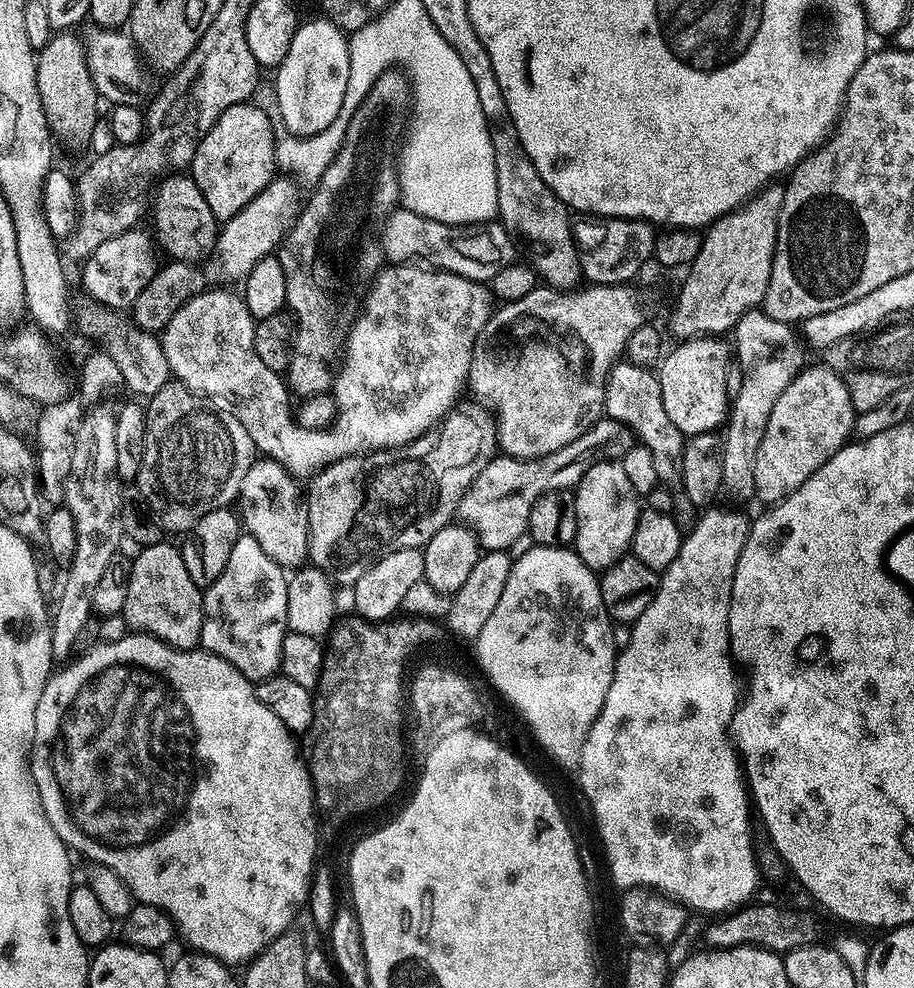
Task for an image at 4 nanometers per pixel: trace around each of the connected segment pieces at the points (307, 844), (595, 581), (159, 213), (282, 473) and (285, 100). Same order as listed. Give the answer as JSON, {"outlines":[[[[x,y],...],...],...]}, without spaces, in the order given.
{"outlines":[[[[128,635],[132,636],[124,636],[121,640],[108,640],[105,644],[94,645],[89,652],[82,653],[80,657],[77,655],[75,658],[69,659],[63,666],[57,667],[52,675],[48,677],[46,690],[42,690],[44,700],[76,700],[76,704],[72,704],[72,712],[68,712],[68,716],[64,716],[62,732],[58,734],[52,747],[52,768],[57,776],[58,786],[61,787],[62,794],[68,802],[68,808],[78,827],[89,836],[93,845],[100,844],[101,852],[97,854],[95,861],[97,865],[106,867],[114,874],[118,874],[118,878],[122,878],[122,882],[126,882],[126,886],[132,891],[133,897],[139,903],[163,908],[171,919],[176,922],[181,937],[186,938],[191,949],[204,955],[212,956],[229,966],[249,963],[274,938],[281,936],[293,925],[291,922],[296,914],[296,908],[299,904],[301,907],[308,898],[308,888],[312,884],[312,873],[318,864],[318,861],[316,861],[316,830],[318,830],[318,823],[311,817],[311,813],[317,810],[317,806],[308,765],[302,759],[302,756],[296,753],[297,737],[289,732],[286,726],[282,726],[282,722],[278,722],[278,718],[270,710],[266,710],[266,706],[262,706],[262,702],[258,702],[253,681],[246,679],[234,666],[230,666],[230,662],[218,658],[213,652],[172,648],[168,644],[162,643],[161,640],[157,640],[154,636]]],[[[539,546],[529,547],[529,552],[524,552],[519,557],[513,559],[510,578],[506,578],[506,590],[502,590],[502,598],[498,598],[498,606],[494,606],[494,614],[482,626],[482,634],[478,634],[474,641],[476,647],[476,660],[480,663],[480,668],[488,677],[487,683],[499,684],[512,700],[520,704],[524,714],[536,724],[536,733],[539,733],[540,740],[547,744],[552,753],[559,756],[559,761],[564,770],[576,770],[580,767],[582,758],[582,746],[586,742],[586,734],[590,730],[592,723],[598,718],[602,710],[602,702],[606,702],[606,690],[610,690],[610,682],[614,678],[614,666],[618,655],[618,643],[612,637],[612,627],[614,621],[609,616],[606,606],[602,602],[600,593],[600,581],[597,573],[586,567],[582,558],[571,547],[567,548],[542,548]]],[[[168,174],[160,182],[152,196],[151,231],[154,233],[155,243],[163,251],[165,248],[172,260],[199,261],[200,255],[203,257],[212,251],[218,222],[214,214],[210,214],[210,206],[206,203],[206,198],[202,198],[202,190],[198,190],[191,175]]],[[[267,458],[253,459],[250,470],[246,470],[246,478],[242,478],[242,486],[238,497],[238,515],[242,528],[247,535],[252,536],[285,570],[296,570],[308,560],[308,514],[302,503],[302,492],[296,489],[297,481],[276,460]]],[[[329,18],[300,22],[290,42],[290,48],[282,62],[274,68],[276,74],[276,108],[280,111],[280,120],[284,123],[284,132],[294,136],[313,136],[334,118],[338,118],[338,110],[342,110],[342,98],[346,98],[346,82],[352,73],[352,53],[348,50],[348,36],[345,31]]]]}

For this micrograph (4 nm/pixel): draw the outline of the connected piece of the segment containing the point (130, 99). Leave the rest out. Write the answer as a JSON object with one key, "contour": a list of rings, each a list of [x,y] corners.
{"contour":[[[93,27],[91,31],[92,33],[86,36],[84,48],[97,97],[104,99],[105,96],[109,105],[129,104],[135,108],[147,105],[153,95],[151,76],[153,73],[146,67],[146,61],[132,41],[131,35],[118,28]]]}

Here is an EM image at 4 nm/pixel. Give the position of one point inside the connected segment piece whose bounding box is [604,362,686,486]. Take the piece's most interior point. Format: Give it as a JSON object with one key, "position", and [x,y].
{"position":[633,395]}

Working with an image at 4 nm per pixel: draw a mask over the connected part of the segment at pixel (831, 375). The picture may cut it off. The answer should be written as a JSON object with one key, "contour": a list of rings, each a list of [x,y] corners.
{"contour":[[[827,366],[801,368],[790,386],[782,390],[774,411],[770,413],[770,422],[766,422],[766,434],[762,434],[762,446],[758,446],[758,458],[754,458],[755,499],[765,500],[765,505],[771,506],[794,494],[794,490],[798,490],[798,486],[802,486],[802,482],[806,482],[810,474],[826,466],[826,462],[830,462],[830,458],[834,458],[834,454],[838,454],[838,450],[849,443],[856,427],[857,415],[850,390],[834,369]]]}

